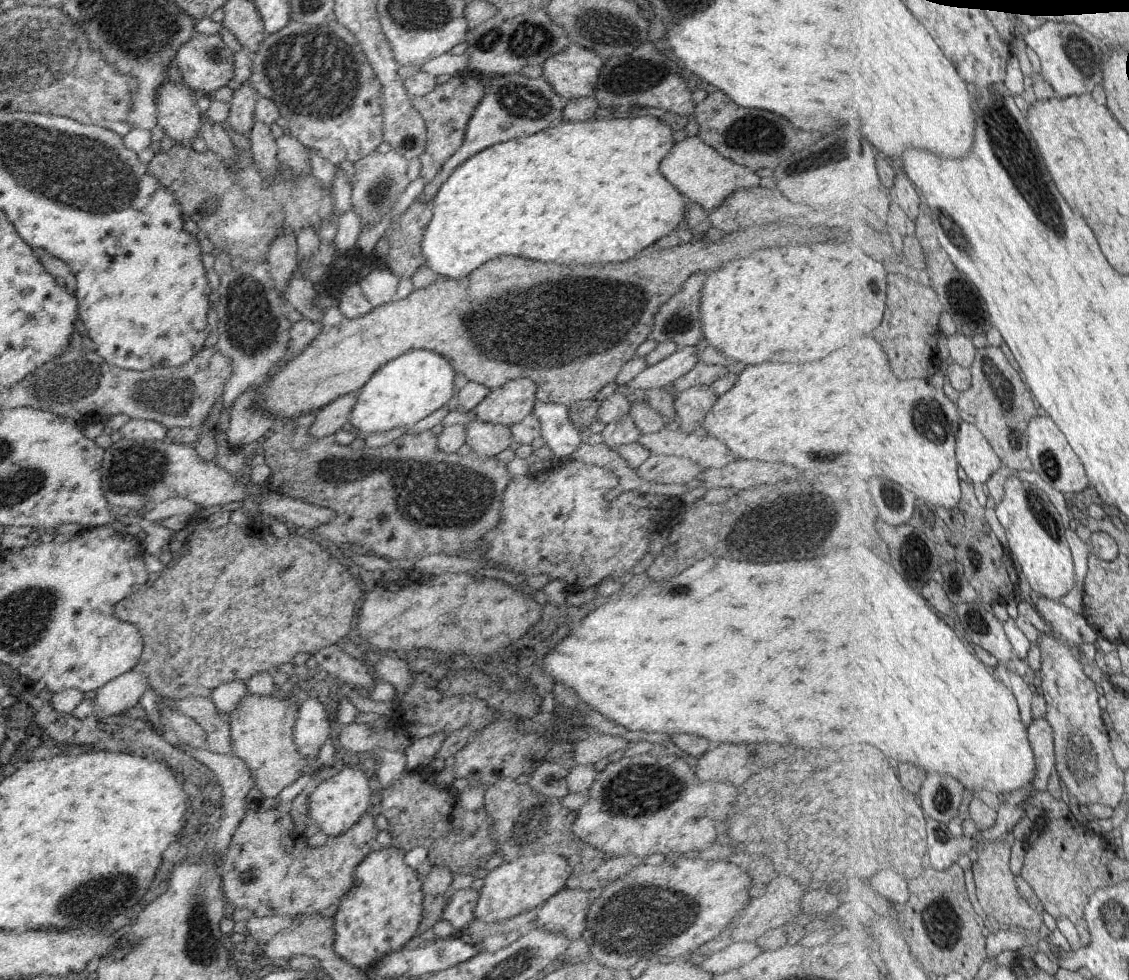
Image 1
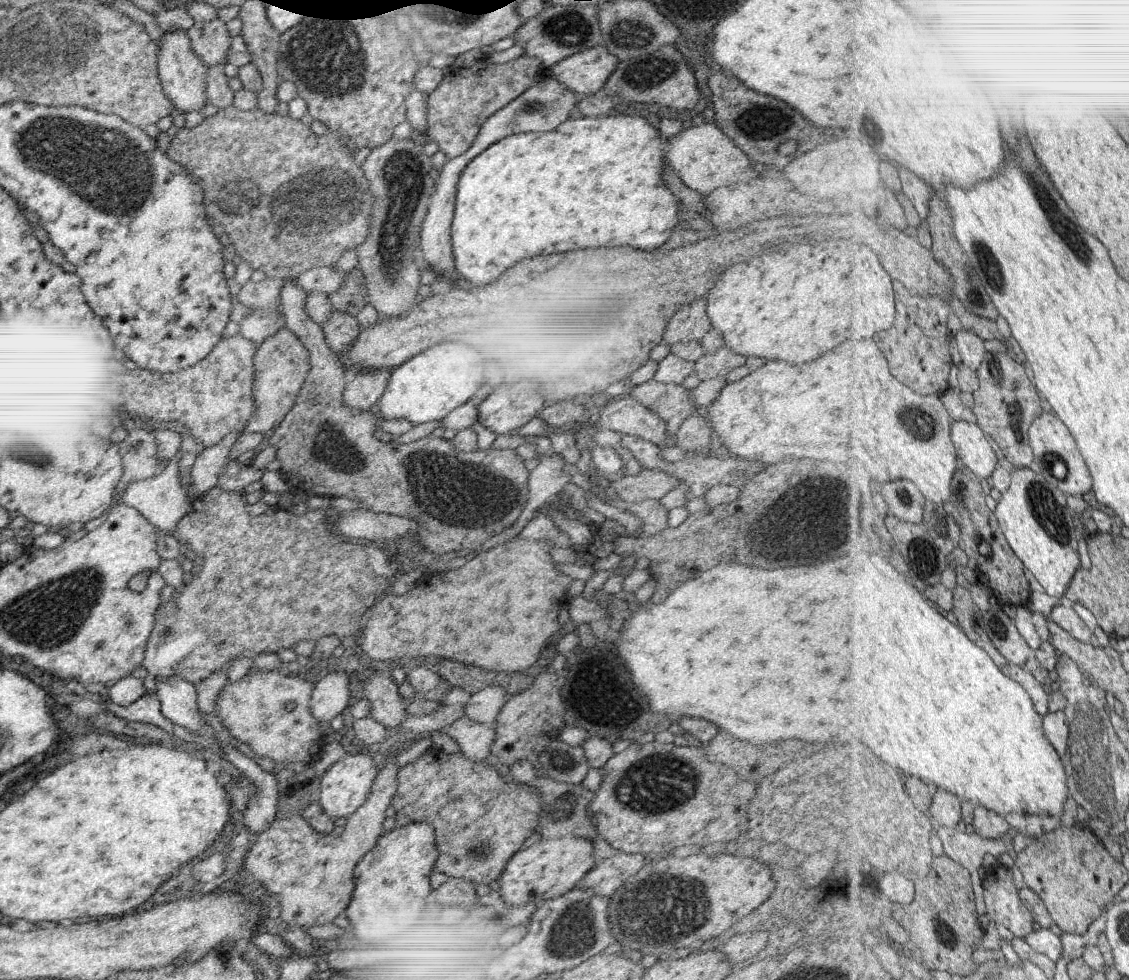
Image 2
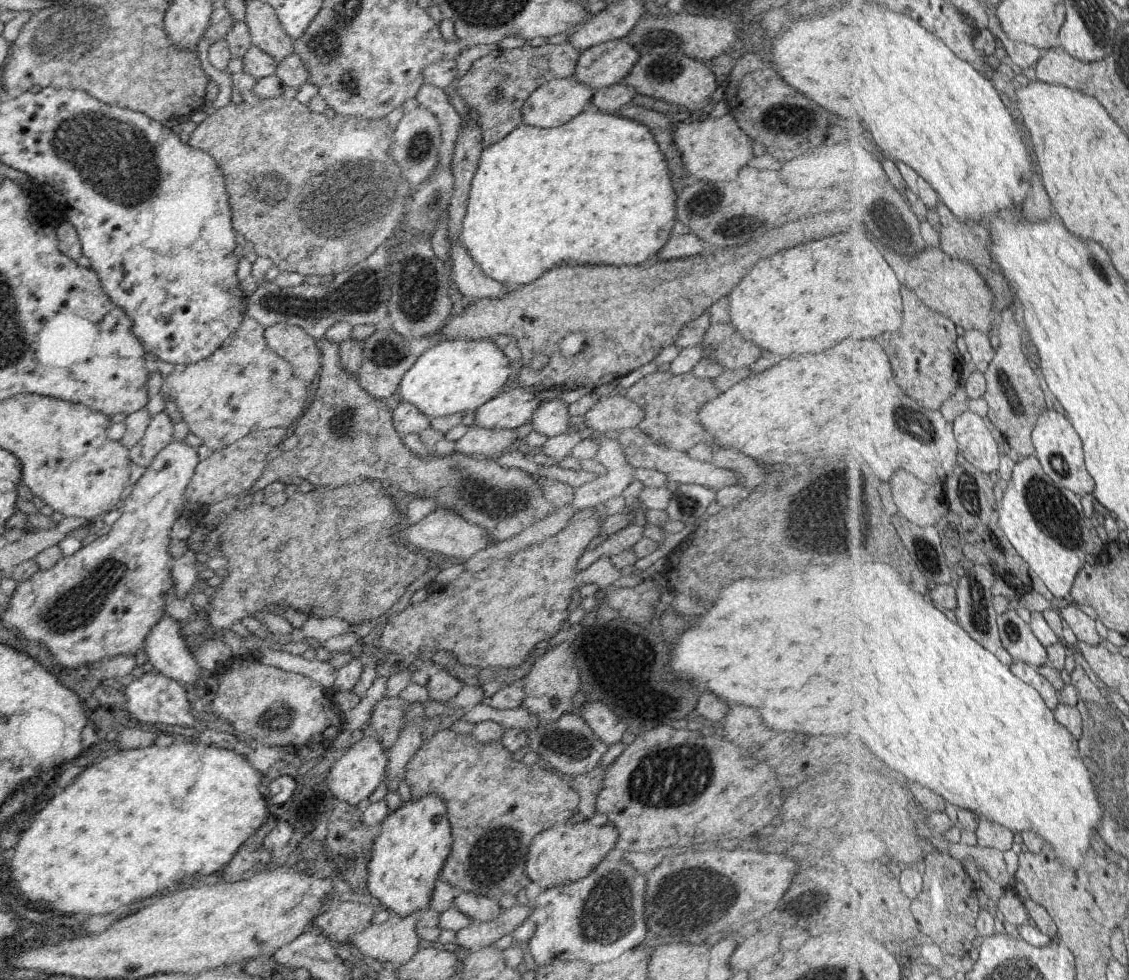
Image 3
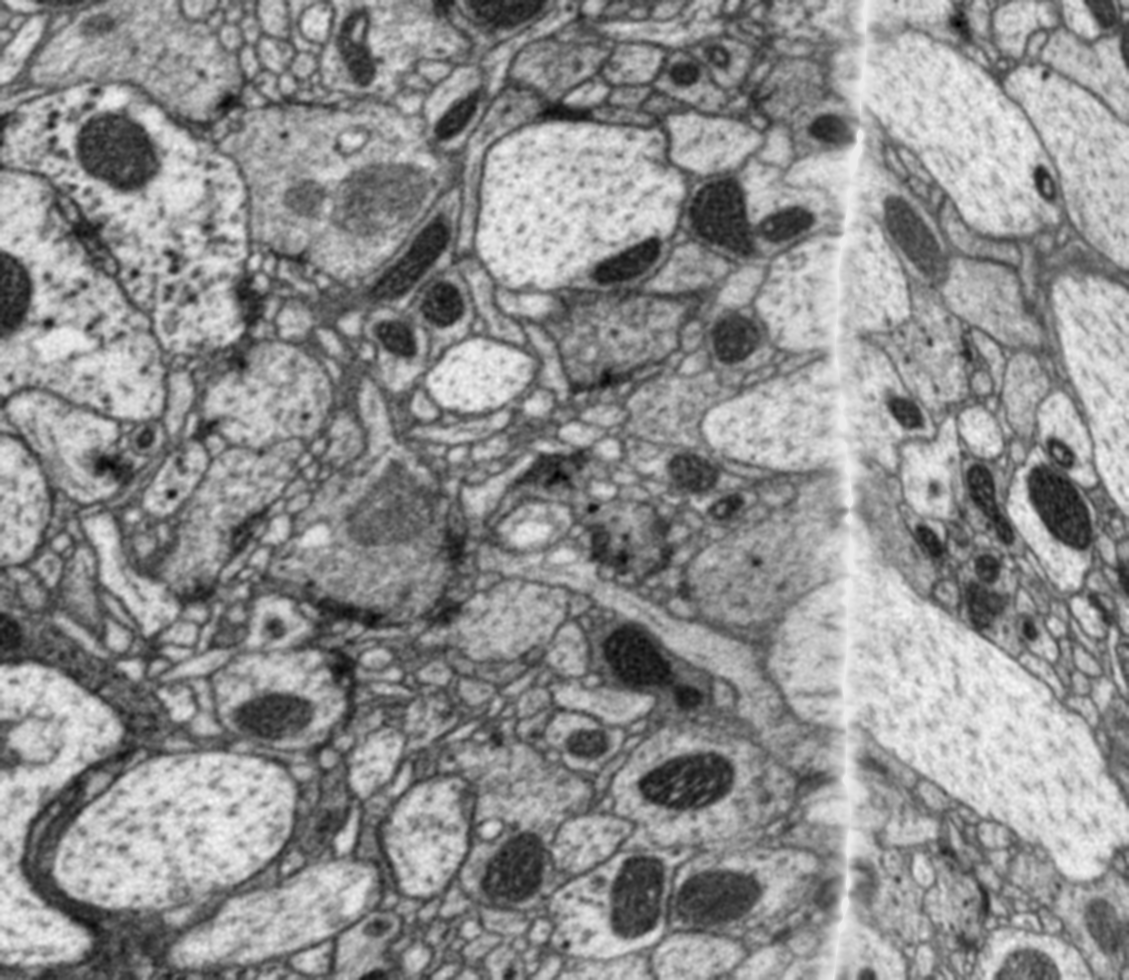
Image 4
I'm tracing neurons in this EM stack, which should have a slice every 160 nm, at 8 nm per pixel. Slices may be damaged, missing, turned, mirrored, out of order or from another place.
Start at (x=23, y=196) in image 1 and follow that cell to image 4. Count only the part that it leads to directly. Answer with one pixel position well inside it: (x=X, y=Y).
(x=173, y=210)

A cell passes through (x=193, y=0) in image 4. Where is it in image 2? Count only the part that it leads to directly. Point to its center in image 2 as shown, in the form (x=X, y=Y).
(x=182, y=77)

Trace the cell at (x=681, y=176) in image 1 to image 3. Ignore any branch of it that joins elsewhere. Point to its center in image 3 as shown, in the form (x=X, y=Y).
(x=714, y=151)

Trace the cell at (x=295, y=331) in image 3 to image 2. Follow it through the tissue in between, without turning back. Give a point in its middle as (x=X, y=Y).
(x=281, y=364)

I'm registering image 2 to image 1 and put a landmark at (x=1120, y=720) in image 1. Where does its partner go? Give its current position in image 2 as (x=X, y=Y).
(x=1120, y=720)

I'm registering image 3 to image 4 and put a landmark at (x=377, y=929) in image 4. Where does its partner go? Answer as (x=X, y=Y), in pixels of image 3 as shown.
(x=377, y=922)

